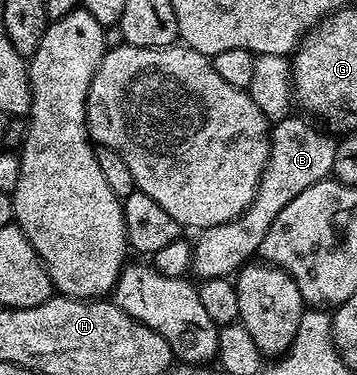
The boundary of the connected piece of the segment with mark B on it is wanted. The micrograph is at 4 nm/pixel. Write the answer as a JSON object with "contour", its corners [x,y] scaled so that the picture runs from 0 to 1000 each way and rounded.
{"contour":[[[812,301],[754,341],[751,429],[723,485],[717,525],[695,547],[695,557],[650,589],[574,608],[557,624],[566,629],[541,640],[543,672],[532,717],[546,736],[555,731],[557,747],[653,736],[731,672],[739,632],[751,632],[751,611],[773,589],[773,568],[784,568],[784,557],[796,557],[796,547],[807,547],[818,525],[852,515],[863,493],[885,493],[899,477],[927,475],[947,395],[938,363],[888,325],[835,307]]]}

